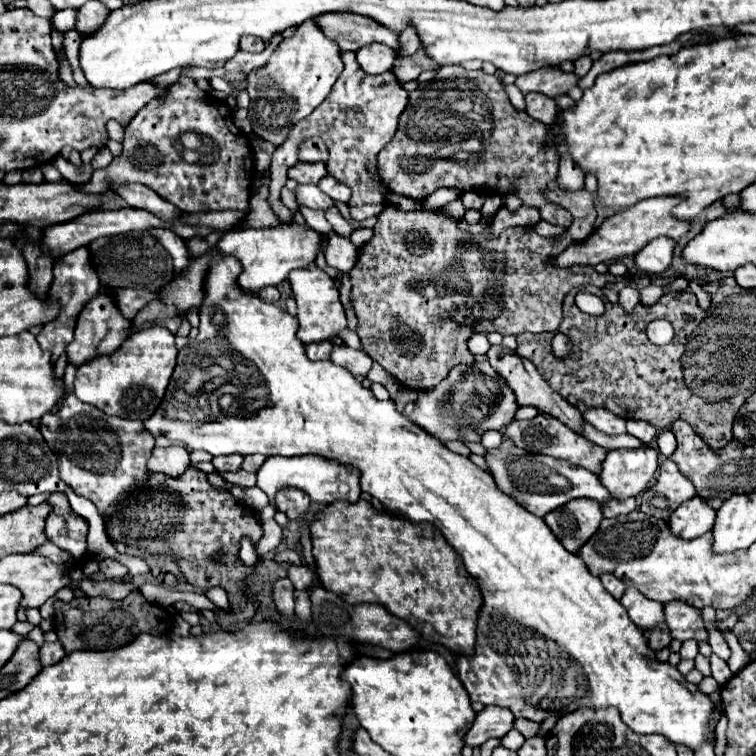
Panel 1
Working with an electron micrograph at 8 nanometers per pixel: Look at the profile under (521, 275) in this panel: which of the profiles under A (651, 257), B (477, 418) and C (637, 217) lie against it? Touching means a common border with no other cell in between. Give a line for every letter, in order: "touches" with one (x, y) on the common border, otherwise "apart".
A: apart
B: touches (446, 374)
C: touches (571, 265)

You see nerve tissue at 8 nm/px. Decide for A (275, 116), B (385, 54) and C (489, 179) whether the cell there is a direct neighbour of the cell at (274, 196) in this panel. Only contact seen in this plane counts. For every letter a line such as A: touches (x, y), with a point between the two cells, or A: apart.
A: touches (319, 103)
B: touches (364, 70)
C: touches (387, 145)

